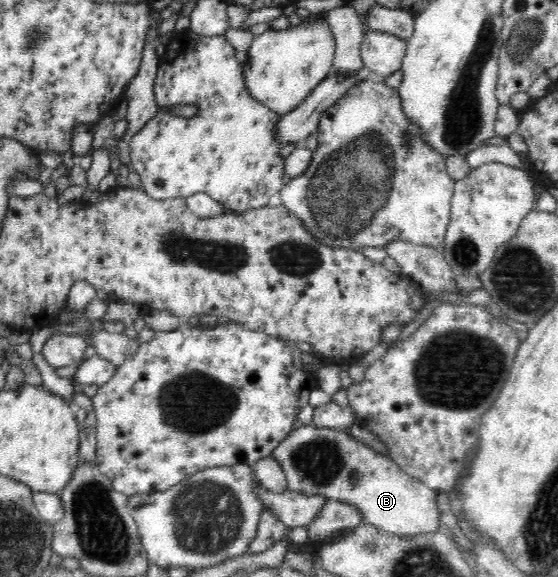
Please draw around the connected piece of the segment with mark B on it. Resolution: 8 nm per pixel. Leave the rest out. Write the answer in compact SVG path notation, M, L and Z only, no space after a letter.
M314 423L294 429L272 451L271 456L283 468L285 486L290 491L320 493L328 501L355 506L365 524L398 536L435 534L441 529L436 493L417 478L406 474L392 459L375 453L356 441L344 429L316 427Z

